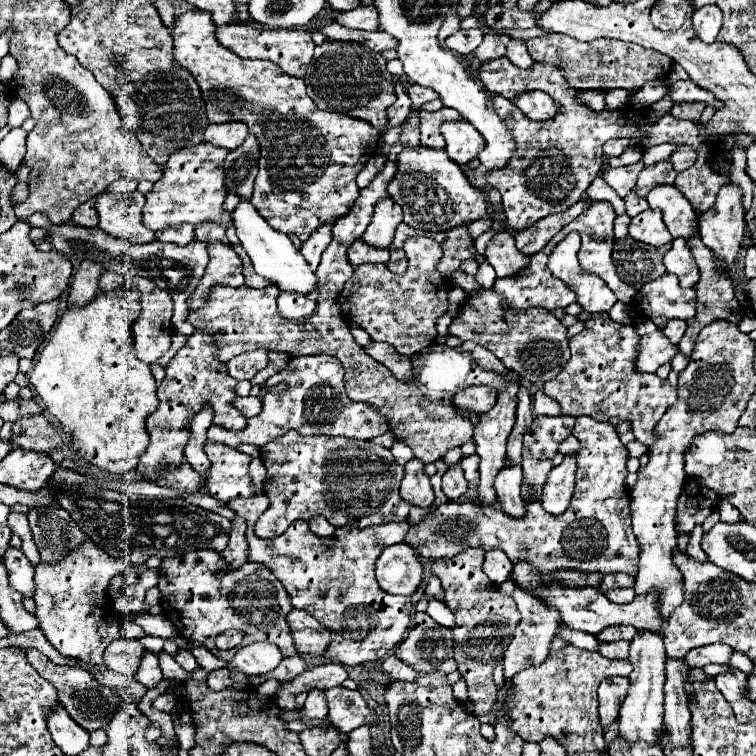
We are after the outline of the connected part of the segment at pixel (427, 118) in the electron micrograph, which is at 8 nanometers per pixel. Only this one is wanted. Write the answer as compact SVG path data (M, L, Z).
M449 108L441 112L425 112L421 110L421 146L427 148L445 148L445 140L439 132L439 126L447 120L461 120L459 112L453 112Z

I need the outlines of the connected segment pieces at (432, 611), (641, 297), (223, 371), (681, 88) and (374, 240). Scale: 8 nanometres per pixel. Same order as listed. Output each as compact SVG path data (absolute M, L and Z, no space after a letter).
M429 600L429 608L427 608L427 614L441 626L445 628L453 628L455 626L455 616L453 612L439 600Z
M663 274L659 280L645 284L631 306L663 330L667 320L689 320L695 316L695 290L681 288L675 274Z
M195 330L189 336L187 344L169 362L165 372L167 372L167 376L157 388L159 408L147 418L147 430L149 430L151 442L149 442L145 454L141 456L141 462L137 468L137 472L143 478L163 474L165 470L159 468L161 462L179 464L183 460L183 448L187 446L187 440L189 440L187 424L203 408L205 400L215 410L215 418L213 418L215 424L219 424L227 430L233 430L233 432L241 432L245 428L245 416L237 408L231 406L231 400L237 396L235 394L237 380L229 376L229 372L221 360L215 360L215 338L211 338L209 332Z
M679 80L679 82L673 82L671 84L671 92L667 94L669 100L673 104L681 104L681 102L705 102L707 106L713 106L713 108L721 108L721 102L715 100L715 96L703 88L699 88L695 82L687 80Z
M385 198L375 206L373 220L367 226L361 240L373 248L389 248L395 230L401 222L403 222L403 212L399 204L395 204L391 198Z

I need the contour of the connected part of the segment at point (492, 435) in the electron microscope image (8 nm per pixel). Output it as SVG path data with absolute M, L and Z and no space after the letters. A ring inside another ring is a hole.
M509 382L507 388L499 390L495 408L489 410L487 414L483 414L479 418L479 424L475 426L475 436L473 438L475 438L477 454L481 458L481 464L479 464L479 474L481 474L481 478L479 478L479 502L485 504L485 506L491 506L497 500L497 494L495 494L495 488L493 488L493 480L495 480L495 472L499 472L499 468L503 468L505 444L507 444L507 438L509 438L509 434L513 430L513 424L515 424L519 388L521 388L519 382Z

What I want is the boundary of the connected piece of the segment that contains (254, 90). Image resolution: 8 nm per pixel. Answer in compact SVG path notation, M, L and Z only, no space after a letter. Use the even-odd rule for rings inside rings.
M185 12L177 18L171 30L175 40L173 56L197 80L203 102L207 106L209 124L243 122L247 124L249 134L255 134L255 138L259 140L259 174L255 178L255 190L251 196L251 204L255 204L255 210L261 212L271 228L285 234L295 234L299 240L305 242L309 234L323 222L335 222L341 218L341 212L351 210L351 204L355 204L355 200L359 198L355 178L377 150L379 132L365 120L319 110L315 102L307 96L305 82L301 78L277 74L277 64L263 60L243 60L235 56L217 42L213 32L215 24L209 12Z

